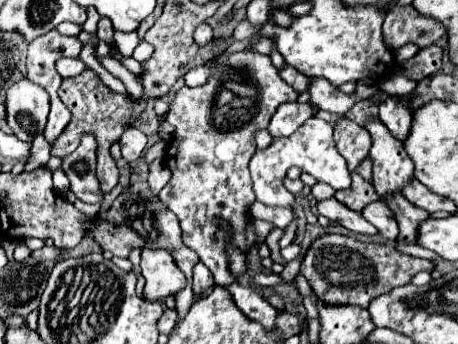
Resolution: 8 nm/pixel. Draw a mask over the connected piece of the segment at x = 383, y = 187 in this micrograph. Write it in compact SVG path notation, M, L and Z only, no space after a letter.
M369 120L365 128L369 130L369 134L373 138L373 146L371 146L369 158L373 160L373 186L375 186L377 194L381 198L385 198L389 194L403 192L403 188L415 178L413 160L409 158L409 154L401 146L401 142L397 142L393 136L389 136L389 130L385 130L385 126L381 126L379 120Z

